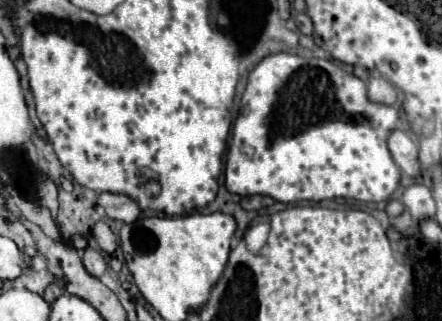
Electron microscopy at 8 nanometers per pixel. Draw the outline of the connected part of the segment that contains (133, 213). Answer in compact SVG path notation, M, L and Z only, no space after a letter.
M102 193L98 197L98 203L104 207L104 211L110 219L118 219L122 223L134 223L136 219L140 219L140 205L136 199L132 199L128 195Z

